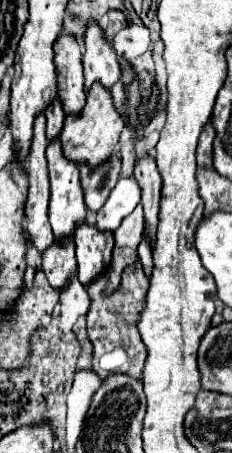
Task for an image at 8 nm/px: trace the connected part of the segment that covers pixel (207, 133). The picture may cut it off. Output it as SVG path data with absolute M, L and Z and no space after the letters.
M208 121L202 127L202 133L200 133L200 139L198 139L198 149L196 149L198 165L212 167L212 141L214 141L214 135L216 135L216 131L212 127L212 121Z

